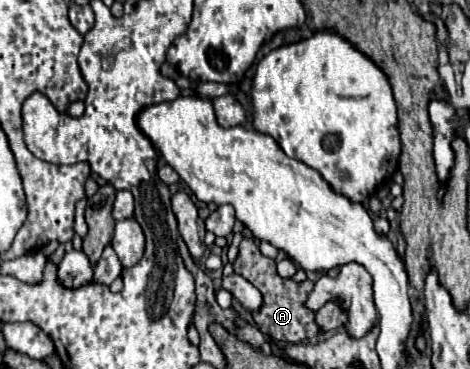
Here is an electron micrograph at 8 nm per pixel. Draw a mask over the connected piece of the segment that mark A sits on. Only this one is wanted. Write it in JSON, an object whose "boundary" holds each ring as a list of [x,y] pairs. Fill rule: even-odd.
{"boundary":[[[243,238],[241,246],[239,246],[239,256],[233,264],[235,274],[243,276],[245,280],[249,280],[263,296],[263,304],[257,312],[253,312],[253,320],[255,326],[269,338],[277,340],[277,342],[305,342],[311,340],[313,336],[319,334],[319,328],[313,322],[313,312],[303,308],[305,298],[309,296],[309,292],[313,290],[313,282],[305,280],[305,282],[295,282],[291,278],[281,278],[275,270],[275,260],[263,256],[257,248],[257,244],[251,238]]]}

